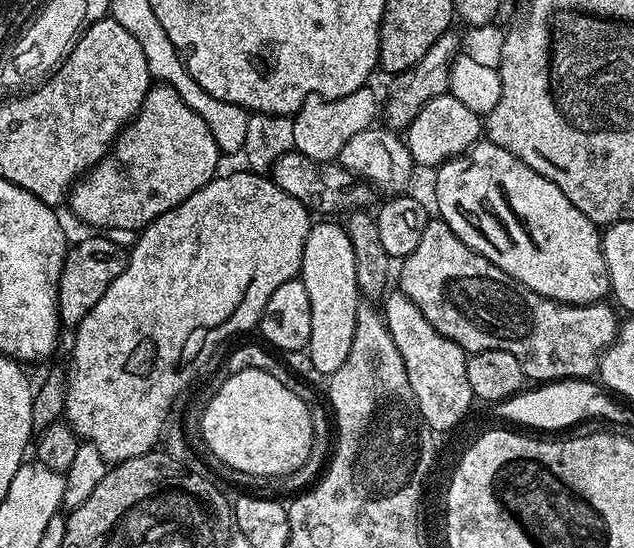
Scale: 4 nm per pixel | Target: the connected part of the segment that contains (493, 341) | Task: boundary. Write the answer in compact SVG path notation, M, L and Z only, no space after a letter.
M439 218L429 219L426 231L422 234L422 239L418 242L414 254L403 257L401 264L404 265L400 268L399 291L406 293L410 298L410 302L414 302L414 306L418 306L418 310L422 310L426 322L430 322L430 326L434 326L434 330L438 330L438 334L450 338L455 344L462 346L464 351L469 354L481 352L482 350L494 350L495 348L506 350L506 354L514 354L514 358L518 358L524 363L524 375L529 381L551 382L595 377L600 366L601 354L615 342L618 329L618 319L616 320L617 309L611 303L609 303L610 305L608 305L608 302L601 302L599 304L559 304L557 300L540 296L534 290L527 288L522 282L510 278L510 274L506 274L506 270L494 266L494 262L490 262L482 254L470 250L470 246L466 246L466 242L462 242L462 238L458 238L458 234L454 234L454 230L450 230L450 226L446 226L443 220Z

